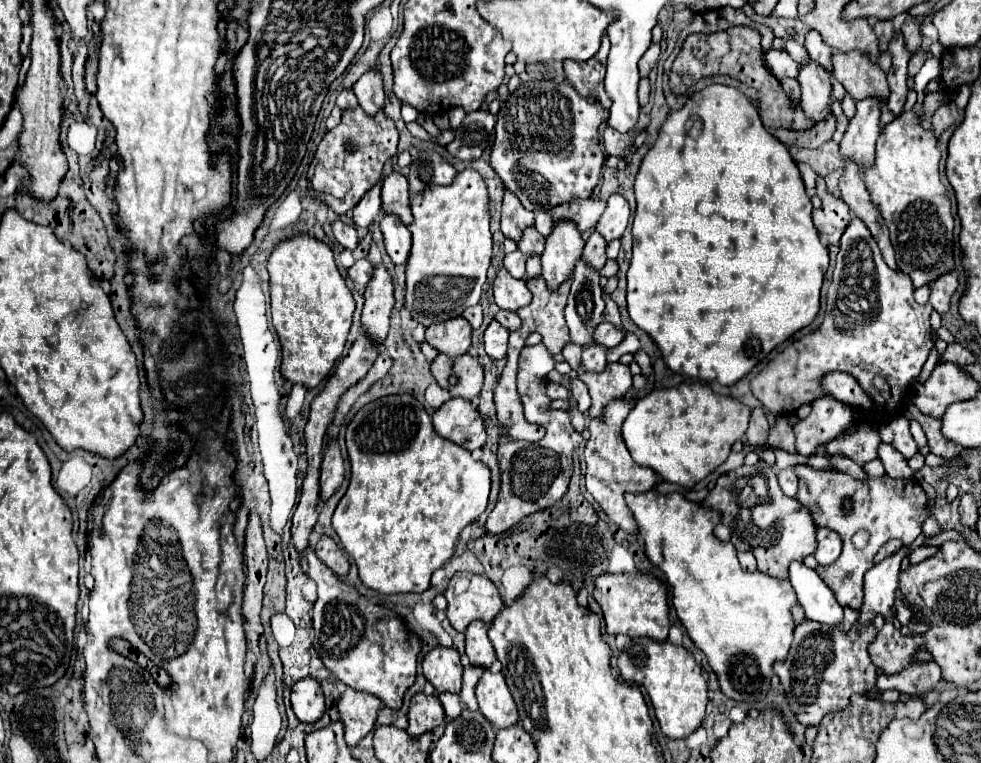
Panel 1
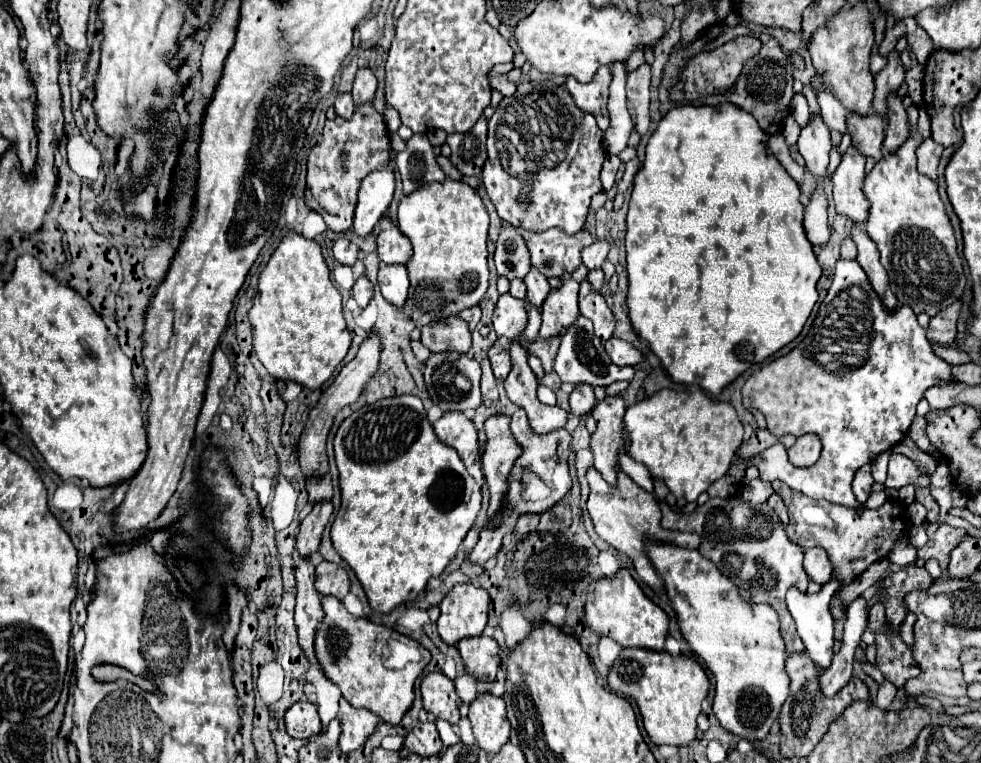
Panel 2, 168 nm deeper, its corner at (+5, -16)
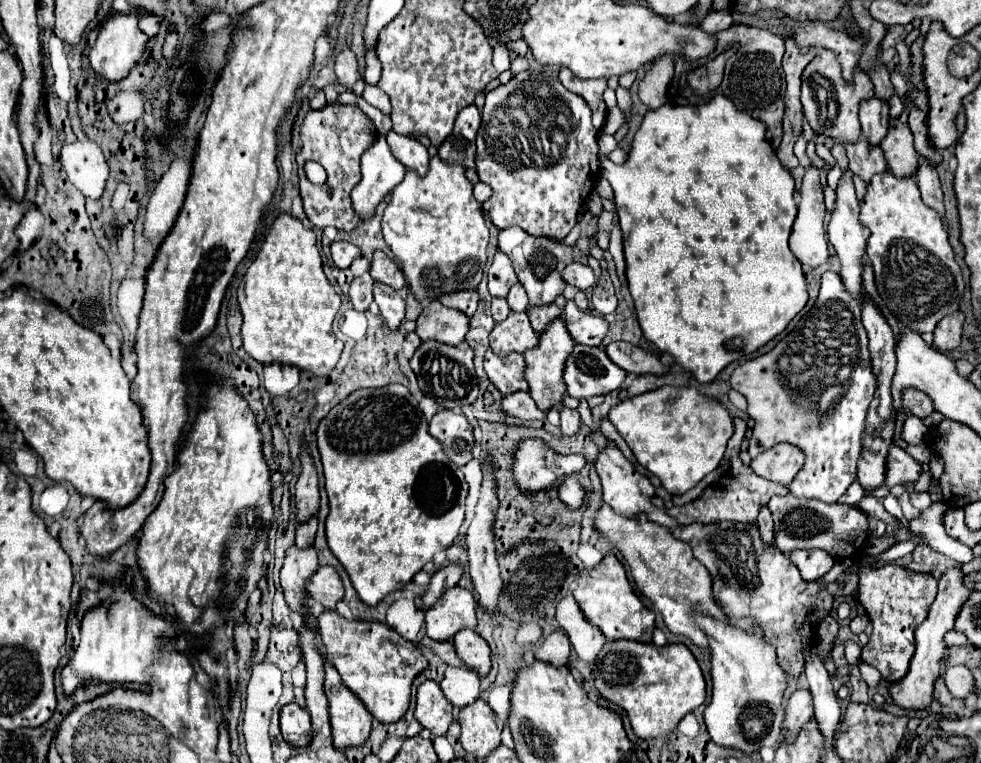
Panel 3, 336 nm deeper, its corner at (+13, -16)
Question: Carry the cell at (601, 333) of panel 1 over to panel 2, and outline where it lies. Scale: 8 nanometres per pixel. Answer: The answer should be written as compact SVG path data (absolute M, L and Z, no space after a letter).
M619 338L607 340L605 350L611 356L613 364L617 364L617 366L637 366L637 364L641 364L645 360L641 350L633 348L629 342L619 340Z

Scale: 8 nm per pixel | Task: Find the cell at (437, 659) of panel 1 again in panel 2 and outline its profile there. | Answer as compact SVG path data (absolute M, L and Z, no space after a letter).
M443 672L427 674L421 682L421 694L423 694L423 708L431 716L439 720L447 720L449 724L459 722L459 704L457 694L453 692L453 684L445 680Z

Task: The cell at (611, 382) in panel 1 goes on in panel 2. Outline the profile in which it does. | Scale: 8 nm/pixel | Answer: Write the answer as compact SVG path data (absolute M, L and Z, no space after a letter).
M607 396L597 402L593 408L593 418L597 422L597 430L591 436L595 470L609 482L617 484L619 472L619 454L627 452L627 436L625 436L625 402L621 396Z

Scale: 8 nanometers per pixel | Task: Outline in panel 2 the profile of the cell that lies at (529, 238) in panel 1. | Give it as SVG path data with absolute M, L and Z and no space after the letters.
M531 268L531 272L525 276L523 282L527 284L527 300L529 300L533 306L541 308L543 302L545 302L545 298L547 298L549 292L551 292L549 282L541 276L541 272L533 272L533 268Z

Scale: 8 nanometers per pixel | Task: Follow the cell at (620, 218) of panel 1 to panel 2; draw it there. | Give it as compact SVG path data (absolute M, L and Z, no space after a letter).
M595 240L591 246L587 246L583 252L581 252L581 262L583 266L591 272L591 270L597 270L603 266L603 262L607 260L607 252L609 252L609 242L605 240Z

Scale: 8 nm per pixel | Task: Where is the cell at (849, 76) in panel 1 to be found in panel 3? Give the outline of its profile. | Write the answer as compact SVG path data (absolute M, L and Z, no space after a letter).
M865 138L857 140L857 144L847 144L845 148L849 158L849 170L853 174L859 174L865 182L869 182L875 174L887 170L881 148L869 148L869 144L865 144Z

